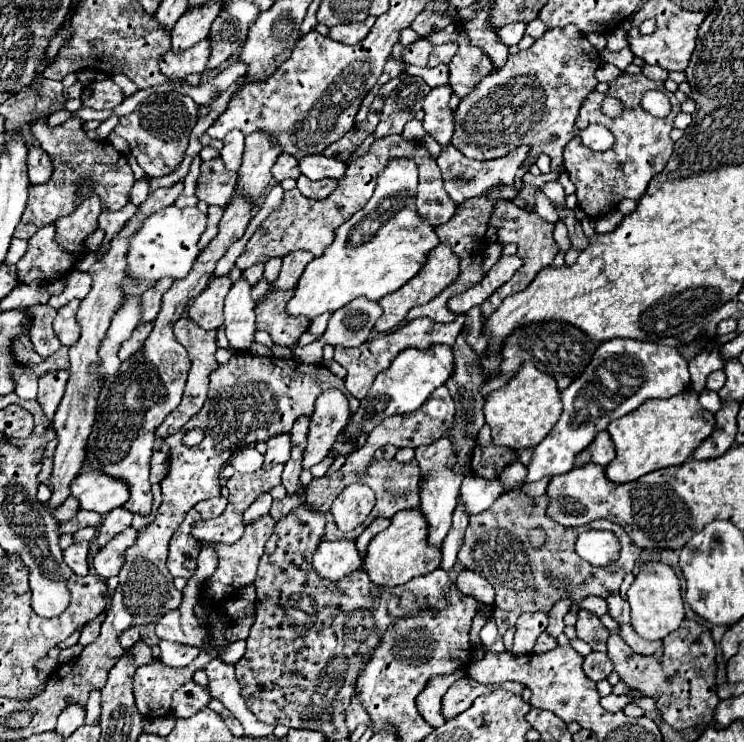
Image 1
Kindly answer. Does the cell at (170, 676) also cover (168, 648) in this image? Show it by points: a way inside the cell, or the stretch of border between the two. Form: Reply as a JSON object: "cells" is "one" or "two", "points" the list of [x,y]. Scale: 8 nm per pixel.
{"cells":"two","points":[[158,659],[163,664],[172,667],[183,667],[196,660],[197,656],[201,653],[201,649]]}

